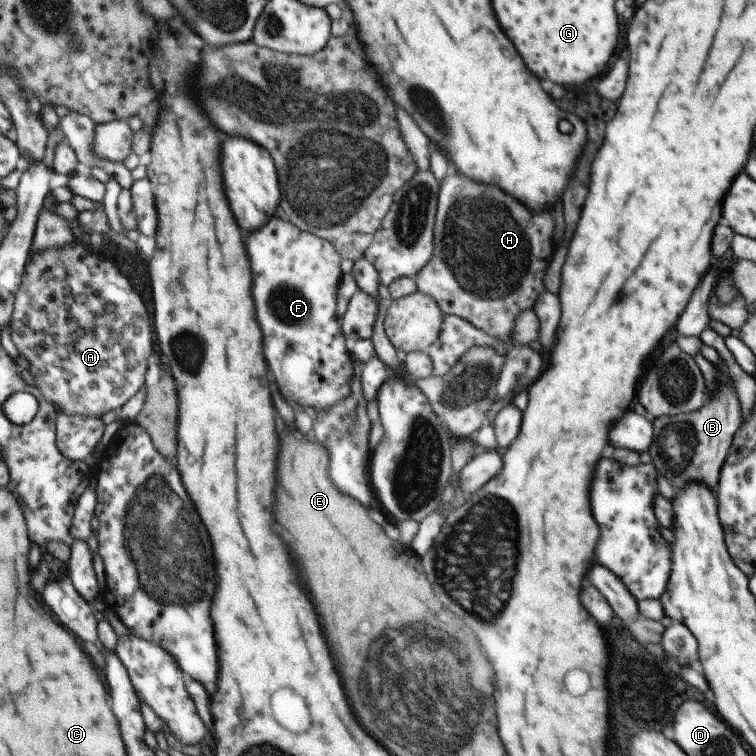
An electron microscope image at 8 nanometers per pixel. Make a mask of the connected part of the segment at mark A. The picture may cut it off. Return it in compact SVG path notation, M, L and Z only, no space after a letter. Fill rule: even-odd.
M74 239L68 246L30 255L15 296L10 329L20 357L29 363L34 386L55 409L86 418L102 418L108 410L124 406L142 388L152 354L152 326L146 306L130 282L114 264L100 260L86 248Z

